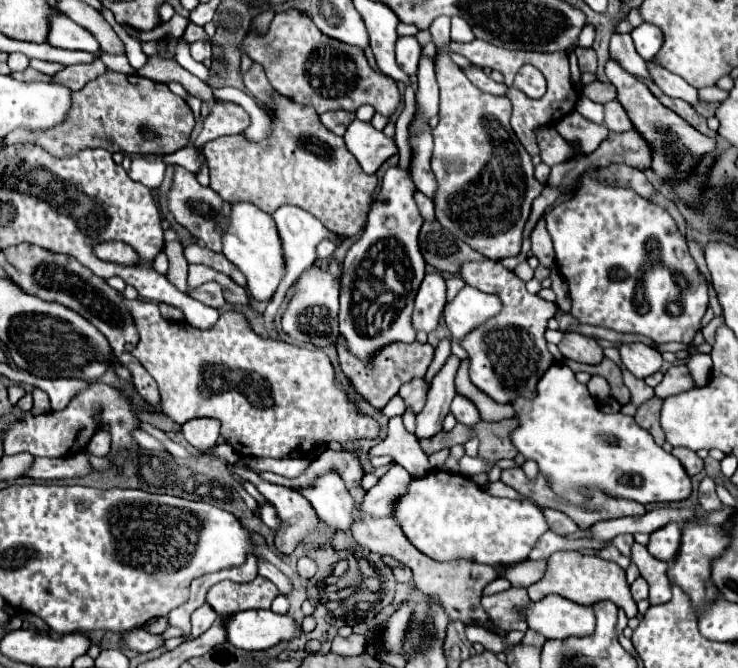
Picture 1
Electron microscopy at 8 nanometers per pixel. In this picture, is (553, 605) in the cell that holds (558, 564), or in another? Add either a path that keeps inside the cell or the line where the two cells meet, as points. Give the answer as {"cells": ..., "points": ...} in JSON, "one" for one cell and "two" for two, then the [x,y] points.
{"cells":"two","points":[[530,602],[539,602],[545,597],[555,594],[579,605],[591,605]]}

